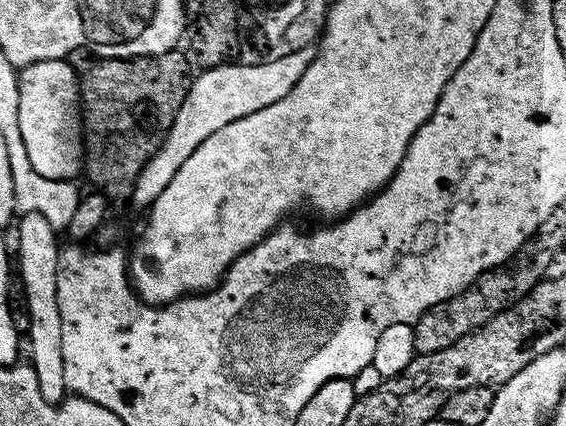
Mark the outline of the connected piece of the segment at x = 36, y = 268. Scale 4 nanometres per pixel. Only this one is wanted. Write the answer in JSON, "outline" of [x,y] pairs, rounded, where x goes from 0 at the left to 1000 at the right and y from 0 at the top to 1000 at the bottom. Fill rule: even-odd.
{"outline":[[[41,502],[30,531],[28,634],[30,641],[32,634],[39,641],[35,671],[46,683],[46,711],[53,735],[49,850],[60,862],[64,883],[71,892],[71,920],[78,920],[78,939],[101,948],[120,925],[113,883],[113,751],[106,751],[106,714],[102,711],[104,552],[78,505]]]}

